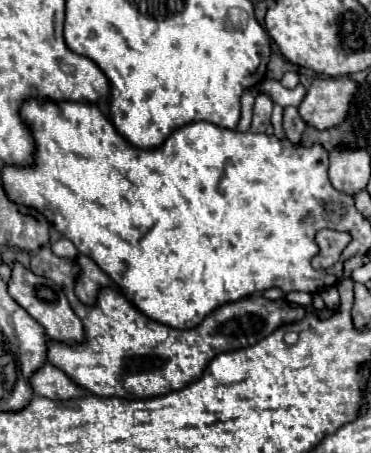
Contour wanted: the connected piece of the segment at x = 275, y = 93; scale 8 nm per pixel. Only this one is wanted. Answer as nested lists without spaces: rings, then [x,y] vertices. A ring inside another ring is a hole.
[[[270,82],[268,86],[258,86],[258,90],[260,90],[260,94],[270,96],[270,100],[280,106],[298,106],[306,94],[304,86],[296,86],[294,90],[288,90],[280,82]]]

